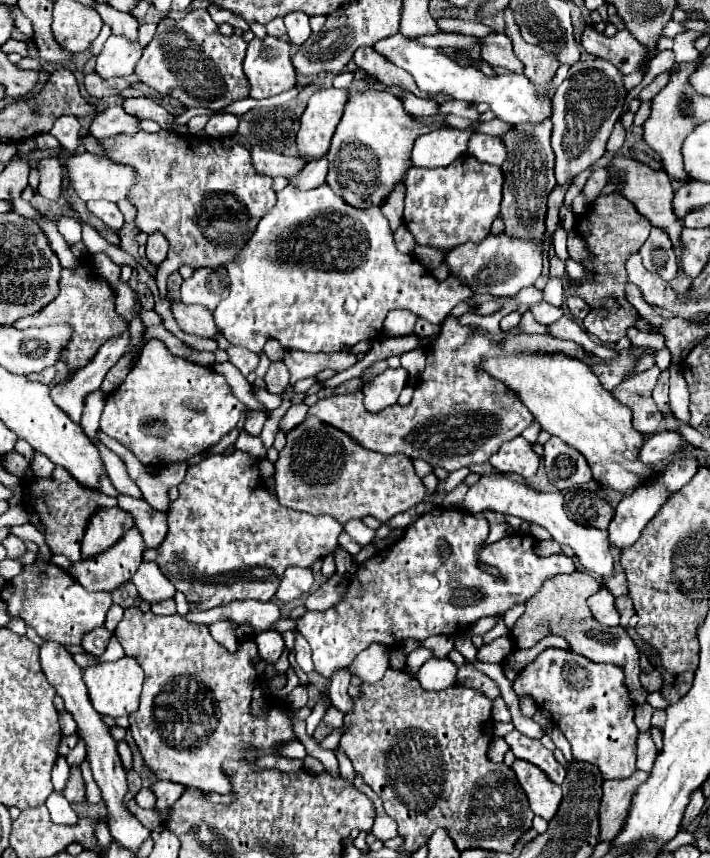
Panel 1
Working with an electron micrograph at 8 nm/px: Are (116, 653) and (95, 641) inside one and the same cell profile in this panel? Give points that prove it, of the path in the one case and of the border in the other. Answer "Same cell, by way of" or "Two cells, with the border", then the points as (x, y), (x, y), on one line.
Two cells, with the border (93, 656), (100, 656), (107, 649), (108, 643), (110, 643), (110, 641), (114, 637)

